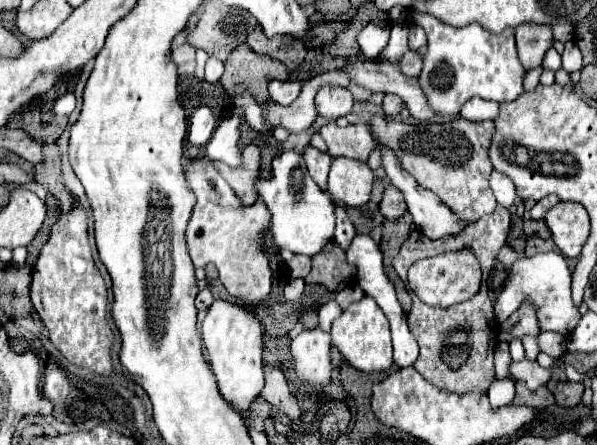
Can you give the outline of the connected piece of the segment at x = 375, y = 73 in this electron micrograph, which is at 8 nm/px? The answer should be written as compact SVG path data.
M359 61L347 65L343 71L347 71L353 79L353 83L363 85L371 89L373 93L395 93L399 95L407 109L411 111L411 117L417 121L427 121L435 115L435 111L429 107L427 95L419 87L419 81L415 77L407 77L401 73L397 63L373 63L373 61Z

